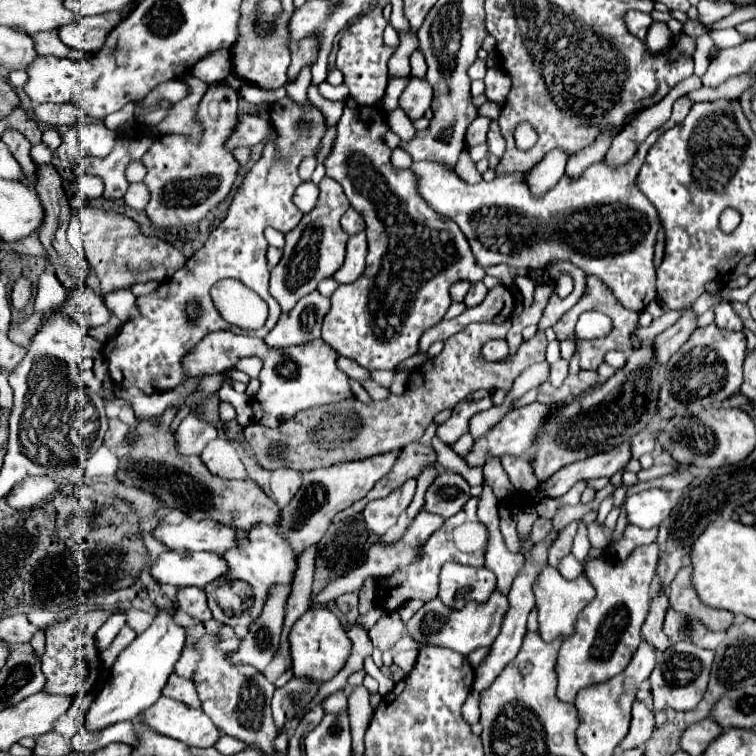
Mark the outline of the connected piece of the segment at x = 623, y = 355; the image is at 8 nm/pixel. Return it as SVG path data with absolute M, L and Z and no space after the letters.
M610 351L610 353L606 353L606 363L612 365L614 369L622 369L626 365L628 357L630 357L628 351Z

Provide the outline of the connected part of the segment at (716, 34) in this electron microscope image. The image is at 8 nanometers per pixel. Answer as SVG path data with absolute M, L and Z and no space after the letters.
M722 29L722 31L710 31L710 37L714 41L714 45L718 49L726 49L726 47L736 47L744 41L744 37L740 37L740 33L736 29Z

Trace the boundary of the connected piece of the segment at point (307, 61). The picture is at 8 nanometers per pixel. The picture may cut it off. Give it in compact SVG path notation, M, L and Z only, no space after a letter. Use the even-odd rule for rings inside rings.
M308 37L300 43L290 43L292 63L288 67L288 79L294 79L304 65L312 65L316 59L316 51L318 51L318 43L312 37Z

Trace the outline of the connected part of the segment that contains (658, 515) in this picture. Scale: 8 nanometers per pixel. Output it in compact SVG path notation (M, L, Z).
M648 489L626 499L628 521L642 529L658 527L664 519L670 517L672 499L664 489Z

